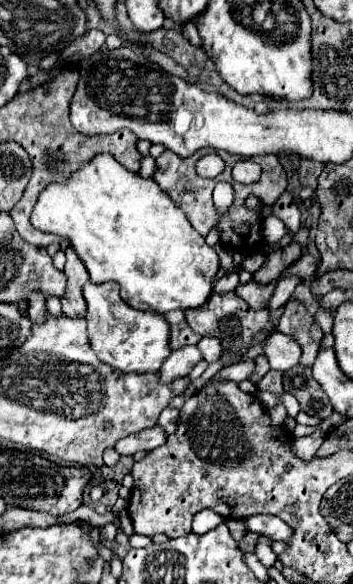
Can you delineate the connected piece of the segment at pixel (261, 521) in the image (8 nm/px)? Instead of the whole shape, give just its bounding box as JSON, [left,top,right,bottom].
[243,514,293,542]

